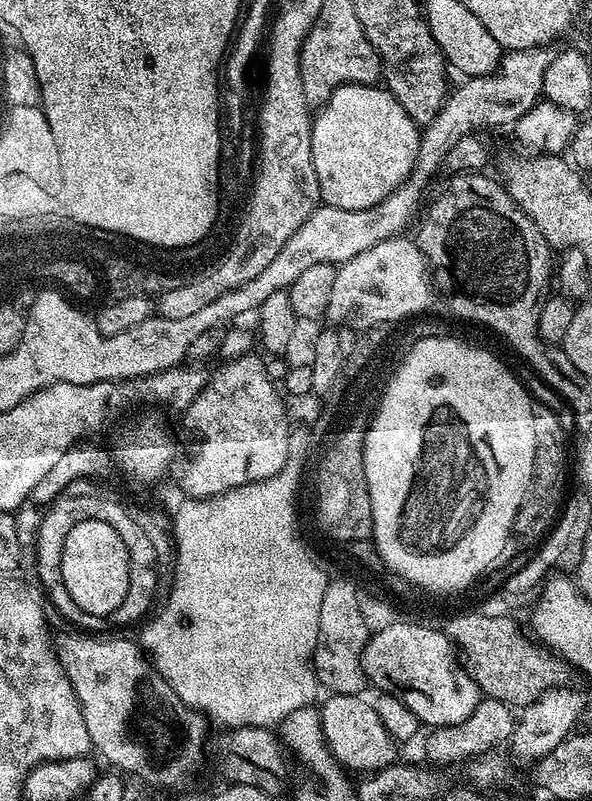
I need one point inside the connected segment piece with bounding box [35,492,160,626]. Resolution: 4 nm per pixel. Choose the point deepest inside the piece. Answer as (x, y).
(58, 519)

